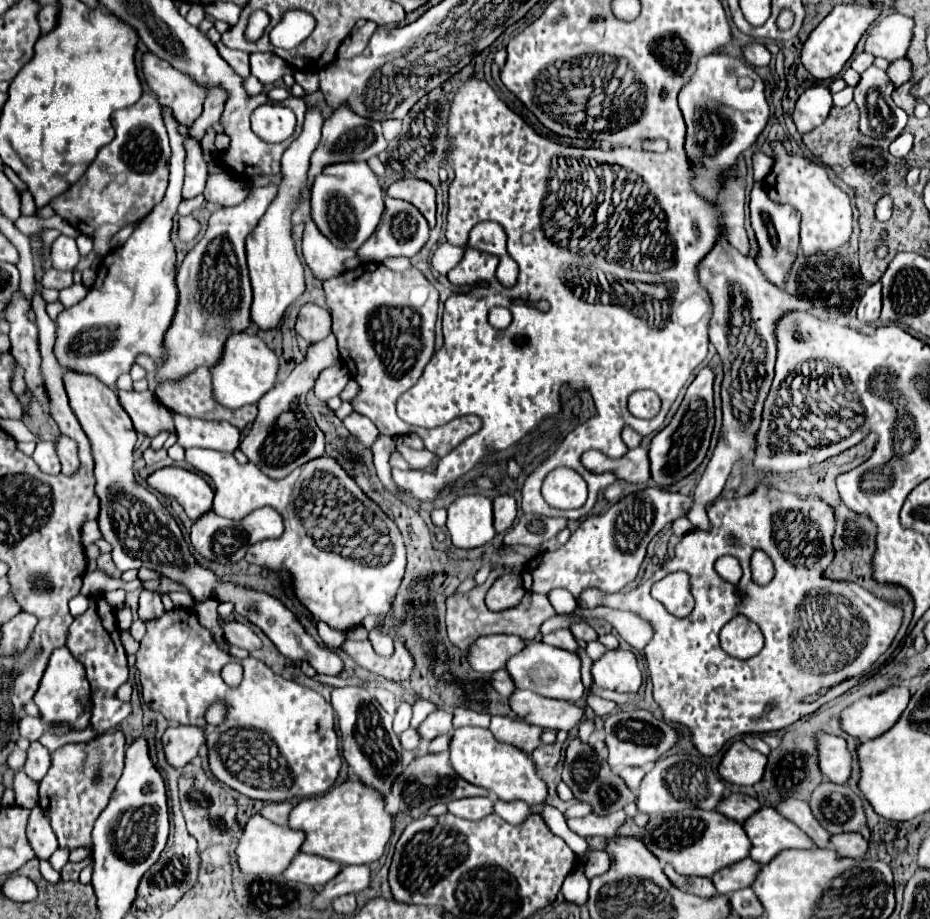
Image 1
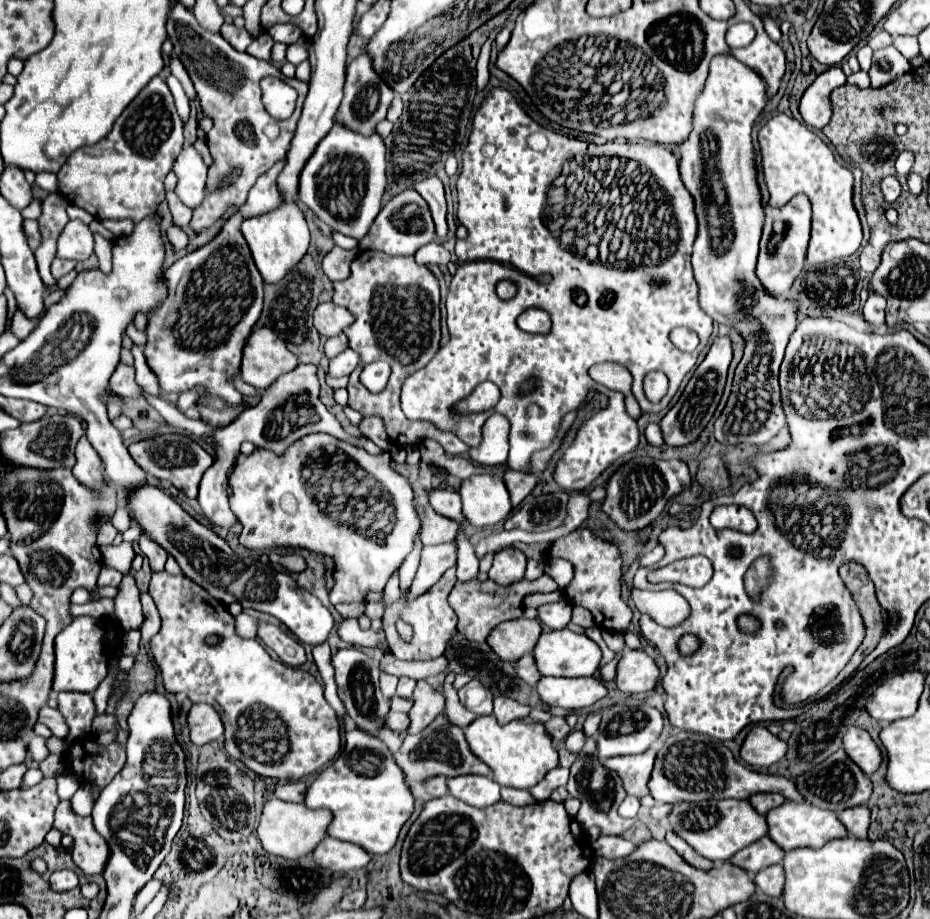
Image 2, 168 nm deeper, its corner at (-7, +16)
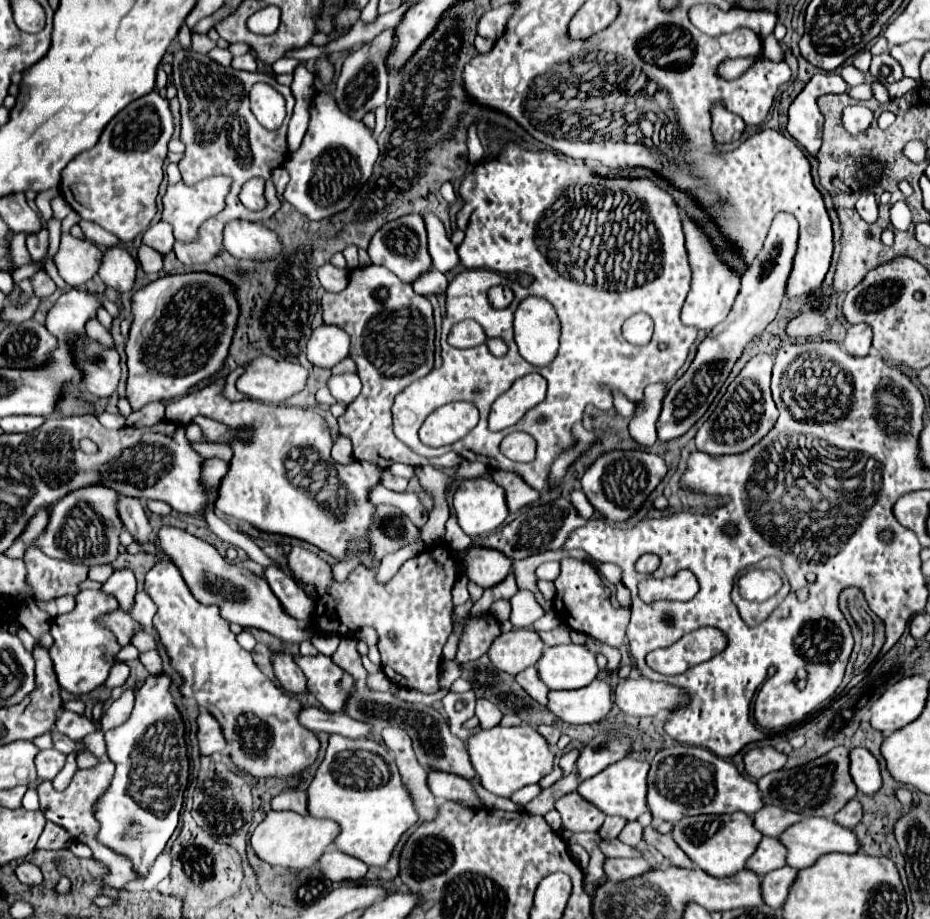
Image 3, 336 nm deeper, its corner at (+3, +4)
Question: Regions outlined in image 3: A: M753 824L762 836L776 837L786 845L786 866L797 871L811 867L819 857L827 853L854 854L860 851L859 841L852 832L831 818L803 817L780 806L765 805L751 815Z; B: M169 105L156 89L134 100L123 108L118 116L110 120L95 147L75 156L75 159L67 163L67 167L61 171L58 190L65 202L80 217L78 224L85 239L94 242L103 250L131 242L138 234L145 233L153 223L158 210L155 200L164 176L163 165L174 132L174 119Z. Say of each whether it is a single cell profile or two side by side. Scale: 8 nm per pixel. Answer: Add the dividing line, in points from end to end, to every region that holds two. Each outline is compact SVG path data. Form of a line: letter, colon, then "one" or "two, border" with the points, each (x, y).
A: two, border (803, 817), (788, 826), (777, 838)
B: two, border (80, 219), (87, 219), (97, 223), (110, 231), (121, 243)

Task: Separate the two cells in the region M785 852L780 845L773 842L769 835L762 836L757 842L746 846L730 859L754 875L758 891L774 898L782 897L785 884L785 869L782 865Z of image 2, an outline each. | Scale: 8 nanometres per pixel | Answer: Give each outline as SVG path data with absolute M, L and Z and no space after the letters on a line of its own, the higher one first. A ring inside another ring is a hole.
M765 835L757 842L746 846L743 850L739 850L732 856L730 861L736 864L737 867L756 875L756 872L760 872L762 868L782 863L785 854L780 845L773 842L772 837Z
M782 863L762 868L760 872L756 872L754 875L758 891L774 898L782 897L785 880L785 869Z

